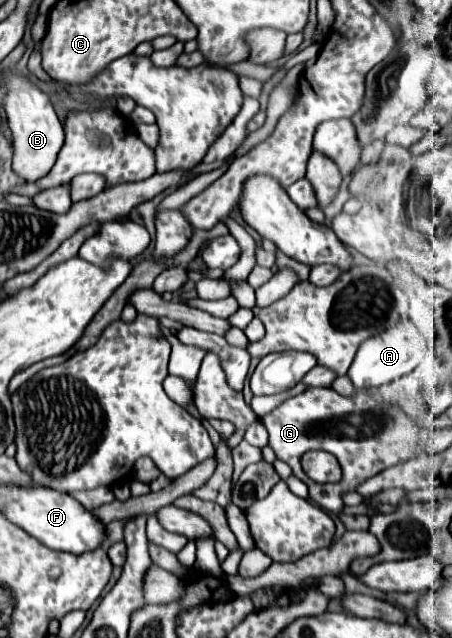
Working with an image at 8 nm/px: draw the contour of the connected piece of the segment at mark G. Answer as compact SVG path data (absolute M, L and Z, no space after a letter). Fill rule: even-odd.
M309 387L305 393L285 399L271 413L263 415L261 423L269 431L269 447L275 451L277 459L285 461L293 469L293 475L309 487L313 503L337 517L343 517L341 497L347 491L355 491L357 485L391 465L417 457L423 431L431 425L431 421L415 423L415 419L411 419L397 403L379 397L377 391L357 391L353 397L343 397L329 387ZM311 449L329 451L339 459L343 469L343 479L339 483L315 483L303 475L299 459Z

